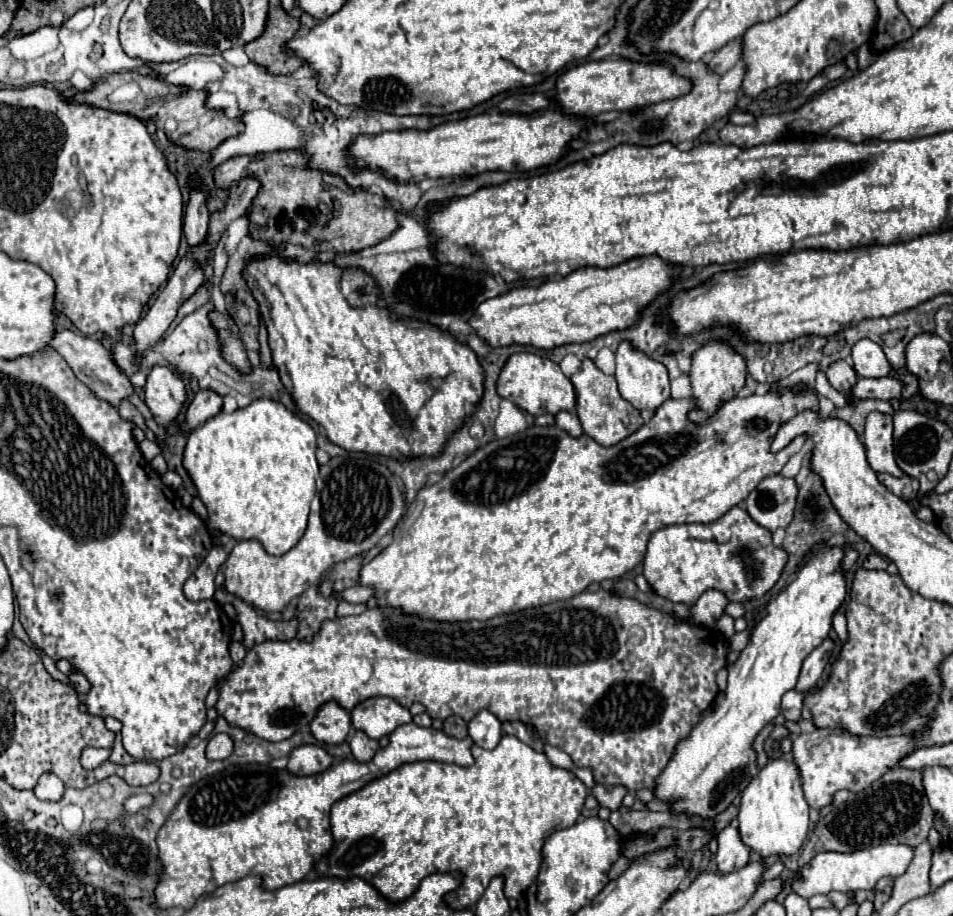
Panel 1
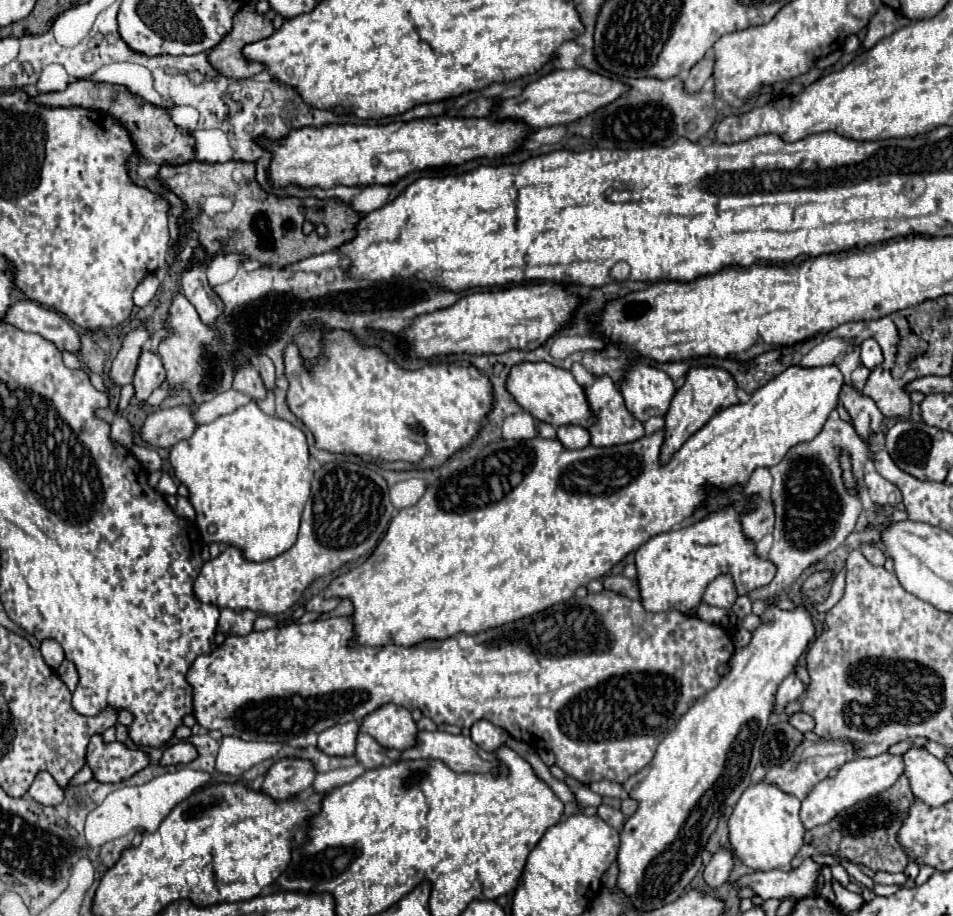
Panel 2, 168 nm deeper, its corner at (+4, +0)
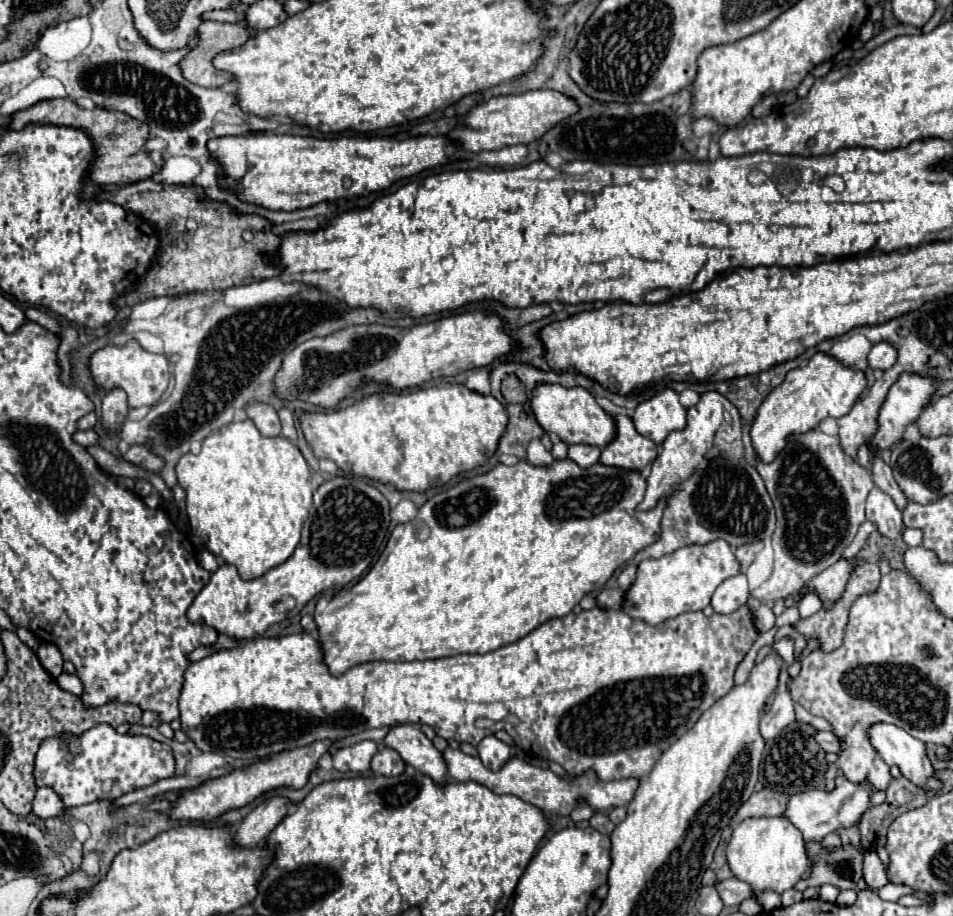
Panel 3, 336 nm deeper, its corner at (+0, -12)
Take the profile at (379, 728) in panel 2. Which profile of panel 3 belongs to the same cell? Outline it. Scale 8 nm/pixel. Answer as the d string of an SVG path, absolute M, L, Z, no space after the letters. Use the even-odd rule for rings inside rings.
M413 724L391 726L391 730L383 738L383 744L387 748L393 748L395 752L399 752L399 756L405 760L405 764L431 776L437 784L445 782L447 768L445 768L441 752Z

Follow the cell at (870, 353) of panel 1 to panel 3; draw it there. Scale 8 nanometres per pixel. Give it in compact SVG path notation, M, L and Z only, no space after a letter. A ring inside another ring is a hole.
M877 342L869 352L871 370L889 370L897 362L897 350L889 342Z

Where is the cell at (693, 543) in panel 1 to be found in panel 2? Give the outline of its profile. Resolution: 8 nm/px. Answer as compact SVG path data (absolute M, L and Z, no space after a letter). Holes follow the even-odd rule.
M733 508L713 512L685 528L653 536L635 552L635 566L641 604L649 612L673 608L691 612L701 602L707 584L719 574L731 574L739 594L763 588L775 576L775 564L755 554L755 544L743 536L739 516Z

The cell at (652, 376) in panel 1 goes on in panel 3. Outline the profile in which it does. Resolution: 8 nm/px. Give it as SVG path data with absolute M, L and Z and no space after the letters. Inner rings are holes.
M665 388L635 408L633 422L641 436L659 444L669 432L685 428L685 406L679 402L679 394L675 390Z

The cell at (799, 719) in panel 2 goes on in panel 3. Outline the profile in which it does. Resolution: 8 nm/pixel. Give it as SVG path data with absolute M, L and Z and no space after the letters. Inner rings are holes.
M815 732L815 740L817 740L817 744L825 750L825 752L835 752L835 754L839 754L839 740L831 734L831 732Z

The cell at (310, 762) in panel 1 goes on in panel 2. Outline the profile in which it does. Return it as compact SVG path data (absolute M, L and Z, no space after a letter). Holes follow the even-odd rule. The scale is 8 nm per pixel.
M283 758L275 762L261 784L261 792L273 800L289 800L311 786L315 778L313 766L307 760Z

